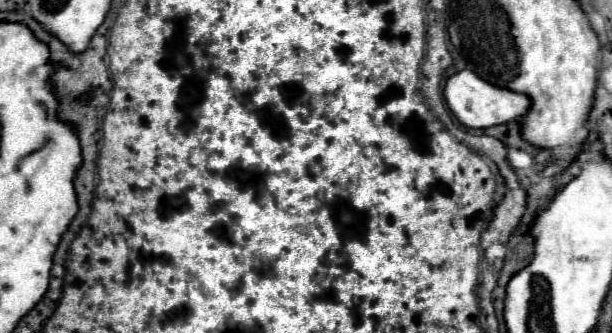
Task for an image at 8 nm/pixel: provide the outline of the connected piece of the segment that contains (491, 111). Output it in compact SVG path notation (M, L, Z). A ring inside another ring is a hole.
M468 69L458 71L446 79L444 99L448 101L448 107L456 115L456 119L470 129L486 129L492 125L508 123L508 121L524 117L526 111L530 109L530 99L526 99L526 95L514 93L510 89L494 87L492 83L480 79L476 73Z

